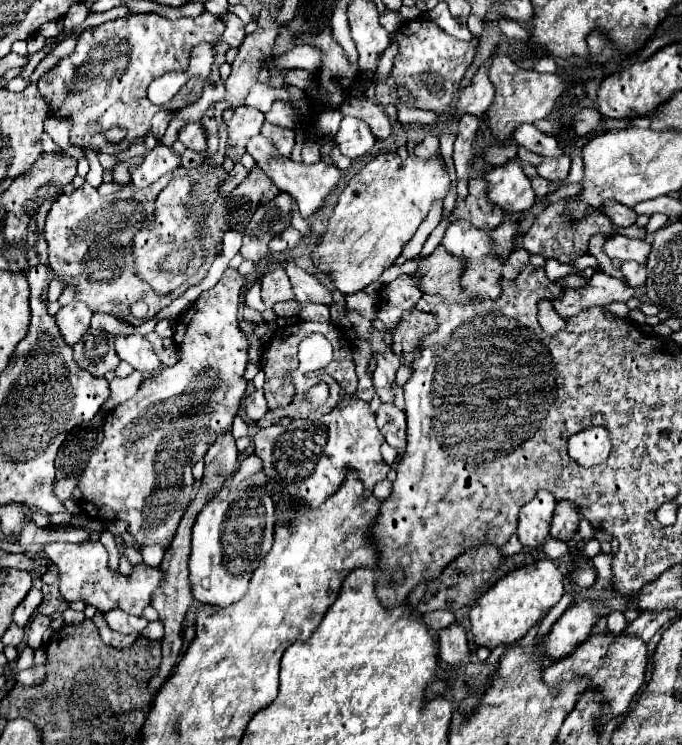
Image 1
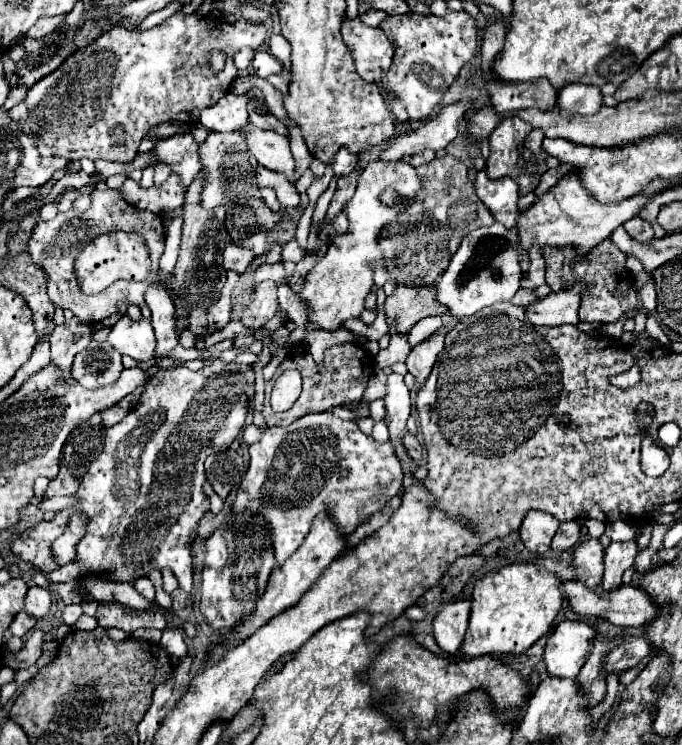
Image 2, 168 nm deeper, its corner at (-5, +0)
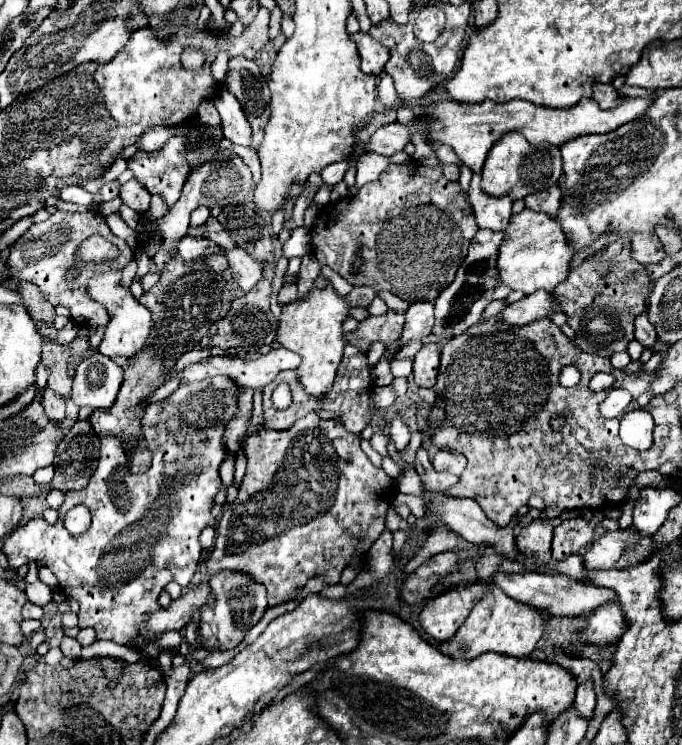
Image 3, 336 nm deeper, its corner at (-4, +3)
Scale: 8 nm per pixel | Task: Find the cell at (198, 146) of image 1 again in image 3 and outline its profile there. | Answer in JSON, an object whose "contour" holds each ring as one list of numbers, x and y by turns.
{"contour":[[173,136,157,152,137,152,127,164,133,178,143,184,149,194,159,194,169,206,179,200,181,188,189,176,189,166,185,160,185,140]]}

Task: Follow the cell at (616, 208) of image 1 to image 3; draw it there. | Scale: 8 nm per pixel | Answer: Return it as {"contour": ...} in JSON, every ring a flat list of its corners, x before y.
{"contour":[[637,234,637,236,633,236,631,254,643,266,659,264,665,258,663,244,659,242,659,238,655,234]]}

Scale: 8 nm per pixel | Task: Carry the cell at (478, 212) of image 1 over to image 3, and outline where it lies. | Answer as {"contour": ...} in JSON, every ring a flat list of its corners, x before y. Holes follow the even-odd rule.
{"contour":[[409,162,409,164,389,164,389,168,387,168,375,182,369,182,369,184,365,184,363,188,359,188,357,196,353,196,351,200,349,200,349,198,343,198,343,200,337,200,337,202,327,204,327,206,321,210,321,214,319,214,317,222,315,222,315,226,311,228,311,236,313,236,313,256,317,258,319,266,329,266,329,268,333,268,333,270,339,272,351,286,373,286,377,292,379,292,379,290,389,290,389,292,393,292,395,296,399,296,401,300,413,304,413,302,423,302,423,300,435,300,435,298,453,282,455,272,457,272,457,268,461,266,461,262,465,260,467,248,469,248,469,244,471,244,471,240,473,240,473,236,475,236,477,230,479,230,479,228,477,228,477,222,473,220,473,210,471,210,471,206,469,206,469,202,467,202,467,196,461,192,459,182,447,182,445,176,443,176,443,172,441,172,441,168,429,168,429,166,423,166,423,164,417,164,417,162],[359,242,361,242,361,246,363,246,365,250,369,250,369,252,363,252,363,254,361,254,361,256,363,256,363,268,361,268,359,274,353,274,353,272,351,272,351,264,353,264,353,258,355,258,355,254,357,254,357,250,359,250]]}

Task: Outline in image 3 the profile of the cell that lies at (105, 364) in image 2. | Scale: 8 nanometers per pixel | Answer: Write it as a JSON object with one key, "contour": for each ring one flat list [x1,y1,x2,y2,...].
{"contour":[[93,352,85,358,75,372,73,402,91,410,107,410,113,406,115,396,123,382,123,370,107,356]]}

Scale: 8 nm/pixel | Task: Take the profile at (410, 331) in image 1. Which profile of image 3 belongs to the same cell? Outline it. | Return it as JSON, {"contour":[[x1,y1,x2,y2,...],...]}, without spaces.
{"contour":[[425,344,415,354,415,364,413,364,415,384,421,388,433,388,437,382,437,372,439,372,439,346]]}

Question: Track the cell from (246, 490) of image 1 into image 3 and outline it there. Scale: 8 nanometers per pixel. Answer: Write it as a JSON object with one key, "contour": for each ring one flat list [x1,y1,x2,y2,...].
{"contour":[[221,572,213,576,211,590,215,594,215,606,213,608,207,606,205,610,201,610,199,642,201,642,201,648,205,650,231,650,243,642,247,630,251,630,265,614,267,592,265,588,261,588,261,584,235,572]]}

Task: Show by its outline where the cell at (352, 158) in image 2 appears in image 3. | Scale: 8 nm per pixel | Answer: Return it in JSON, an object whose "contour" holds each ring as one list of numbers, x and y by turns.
{"contour":[[333,162,333,164,329,164,329,166,321,172,321,178,323,178,325,184,335,186,335,184,339,184,339,182,343,180,347,168,349,168,347,162]]}

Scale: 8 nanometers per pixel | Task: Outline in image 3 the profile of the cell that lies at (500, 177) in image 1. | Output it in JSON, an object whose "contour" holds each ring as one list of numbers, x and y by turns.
{"contour":[[473,174,471,188,469,188,469,202,473,206,477,226,495,230,495,232,505,232,509,218,511,218,513,202,509,198,485,196,485,192,481,192,481,188,479,188,479,182,481,182,481,176]]}

